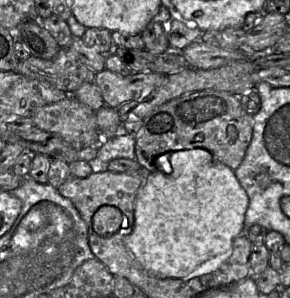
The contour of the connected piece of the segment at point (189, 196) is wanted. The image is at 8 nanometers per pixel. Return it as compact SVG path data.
M205 149L168 154L167 169L145 173L134 203L134 226L124 243L134 258L160 278L192 279L217 270L231 255L235 239L243 233L249 197L234 170L216 162Z

